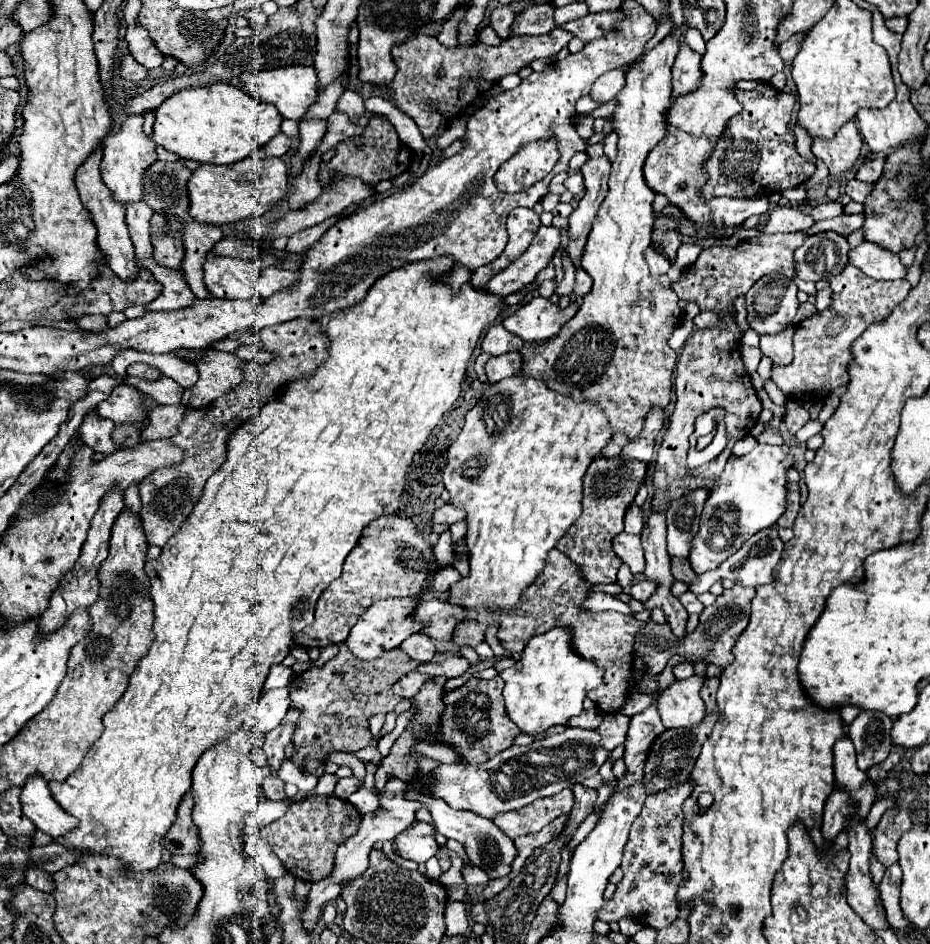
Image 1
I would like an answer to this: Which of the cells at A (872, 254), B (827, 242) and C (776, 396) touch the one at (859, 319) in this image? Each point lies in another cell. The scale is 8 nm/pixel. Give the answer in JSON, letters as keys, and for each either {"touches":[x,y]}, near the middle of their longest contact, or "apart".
{"A":{"touches":[871,276]},"B":{"touches":[839,272]},"C":{"touches":[779,388]}}

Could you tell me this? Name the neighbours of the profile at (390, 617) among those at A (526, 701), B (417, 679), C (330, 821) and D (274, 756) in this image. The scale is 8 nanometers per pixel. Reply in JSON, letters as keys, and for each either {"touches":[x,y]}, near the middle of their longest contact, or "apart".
{"A":"apart","B":"apart","C":"apart","D":"apart"}

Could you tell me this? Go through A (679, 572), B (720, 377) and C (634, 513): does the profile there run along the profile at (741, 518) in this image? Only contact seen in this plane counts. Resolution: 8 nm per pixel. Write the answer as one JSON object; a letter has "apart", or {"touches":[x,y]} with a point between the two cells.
{"A":{"touches":[692,567]},"B":{"touches":[721,472]},"C":"apart"}

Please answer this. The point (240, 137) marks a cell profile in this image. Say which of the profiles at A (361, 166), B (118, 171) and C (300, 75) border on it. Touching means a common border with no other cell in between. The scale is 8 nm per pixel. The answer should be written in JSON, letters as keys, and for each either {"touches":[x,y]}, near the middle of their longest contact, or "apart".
{"A":"apart","B":{"touches":[154,141]},"C":{"touches":[268,103]}}

